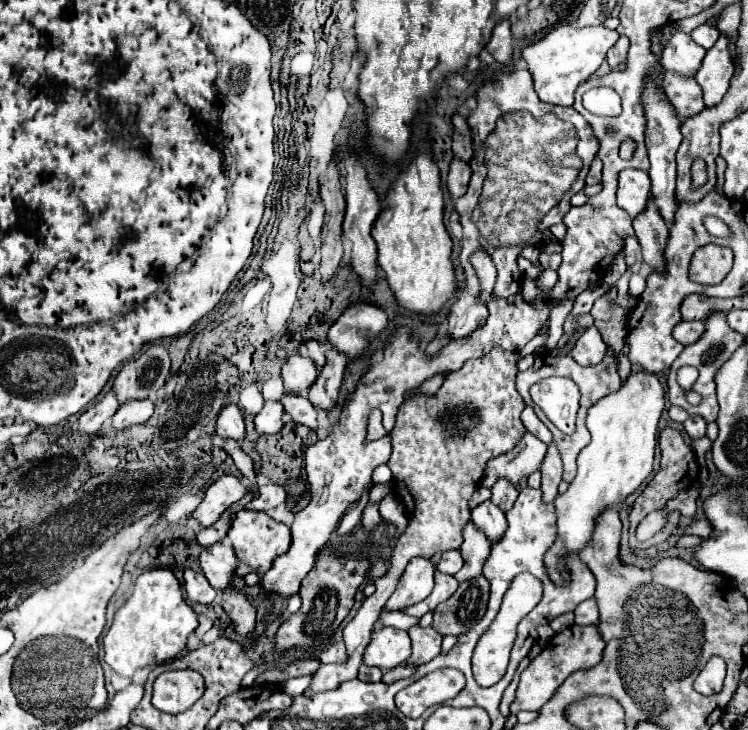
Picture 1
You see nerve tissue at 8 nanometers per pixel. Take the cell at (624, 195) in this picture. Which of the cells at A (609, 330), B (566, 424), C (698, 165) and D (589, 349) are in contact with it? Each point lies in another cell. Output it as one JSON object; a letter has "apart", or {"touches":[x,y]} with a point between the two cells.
{"A":"apart","B":"apart","C":"apart","D":"apart"}

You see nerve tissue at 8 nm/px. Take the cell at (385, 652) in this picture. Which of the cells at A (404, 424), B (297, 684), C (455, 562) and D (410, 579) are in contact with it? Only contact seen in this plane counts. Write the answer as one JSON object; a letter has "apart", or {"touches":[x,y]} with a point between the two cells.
{"A":{"touches":[366,647]},"B":"apart","C":"apart","D":"apart"}

